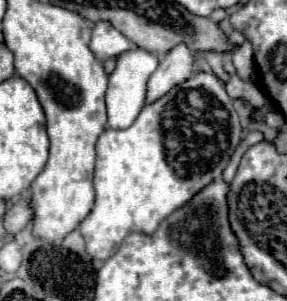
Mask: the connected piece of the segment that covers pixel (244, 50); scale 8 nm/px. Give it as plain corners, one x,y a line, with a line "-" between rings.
243,42
239,46
239,50
231,56
233,58
233,64
237,68
237,74
243,78
243,80
249,80
249,74
251,74
251,64
253,64
253,48
249,42

